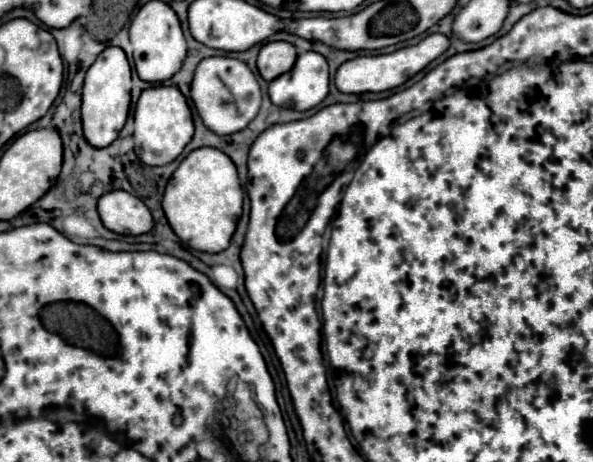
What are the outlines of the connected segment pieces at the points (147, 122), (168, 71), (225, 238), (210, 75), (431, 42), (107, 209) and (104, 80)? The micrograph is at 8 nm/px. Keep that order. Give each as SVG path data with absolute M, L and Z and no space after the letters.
M150 87L142 91L134 111L134 151L146 165L168 165L194 135L192 111L178 87Z
M150 1L138 11L130 23L130 43L134 47L134 67L142 81L166 81L180 71L186 59L186 39L178 15L164 1Z
M200 147L174 171L164 191L162 209L182 243L196 251L220 253L228 247L236 221L242 215L242 199L244 195L232 159L214 147Z
M208 57L200 61L194 73L190 97L208 129L216 135L232 135L242 131L258 113L262 93L254 73L240 59L232 57Z
M432 33L426 39L422 39L420 43L412 45L412 47L398 49L394 53L354 57L354 59L350 59L350 61L346 61L346 63L342 63L338 67L334 83L336 83L338 91L342 91L342 93L366 93L366 91L378 93L378 91L388 91L388 89L394 89L394 87L402 85L406 79L410 79L418 71L422 71L426 65L430 65L434 59L438 59L448 47L450 47L450 37L446 37L442 33Z
M110 191L102 195L98 213L104 227L120 235L142 235L154 227L150 209L126 191Z
M106 47L86 71L82 91L82 127L84 137L92 147L108 147L122 131L130 111L130 89L132 69L126 53L120 47Z

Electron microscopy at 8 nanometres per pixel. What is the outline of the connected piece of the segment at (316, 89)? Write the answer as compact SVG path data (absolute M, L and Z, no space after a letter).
M306 51L298 55L290 73L284 73L270 81L268 95L274 105L294 103L298 111L308 111L324 101L328 95L328 63L324 55L316 51Z

